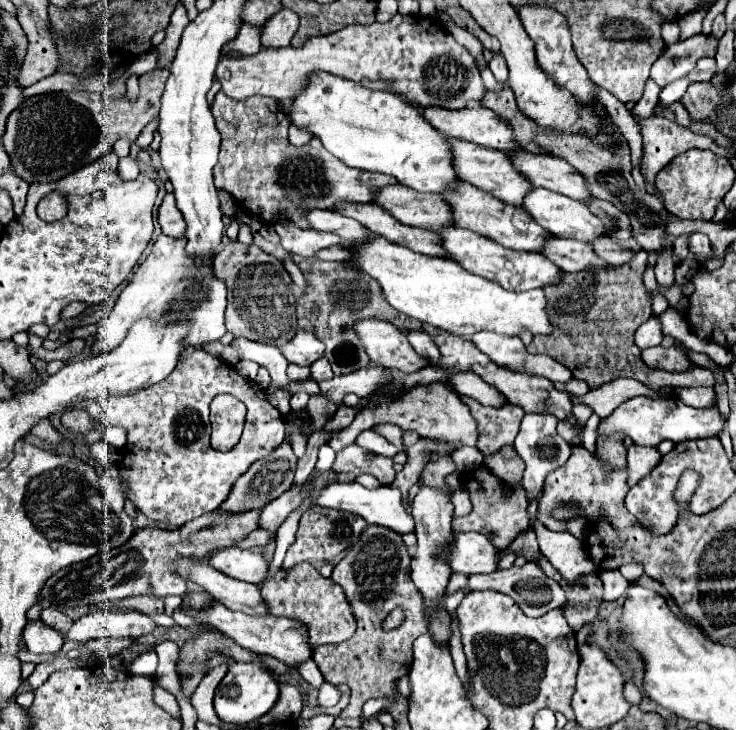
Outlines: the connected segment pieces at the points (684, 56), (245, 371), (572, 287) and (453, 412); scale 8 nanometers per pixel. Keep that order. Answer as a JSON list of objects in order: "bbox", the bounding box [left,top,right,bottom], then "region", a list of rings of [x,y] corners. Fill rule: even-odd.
[{"bbox":[651,34,717,88],"region":[[[697,34],[685,42],[677,42],[673,46],[667,46],[665,52],[659,56],[659,60],[651,68],[651,78],[663,88],[669,82],[687,76],[695,62],[703,56],[715,56],[717,52],[717,38]]]},{"bbox":[234,360,260,381],"region":[[[241,360],[235,365],[234,368],[246,380],[254,381],[260,366],[252,361]]]},{"bbox":[527,252,661,388],"region":[[[637,252],[635,258],[619,268],[607,268],[607,272],[583,272],[583,274],[565,274],[563,284],[557,284],[555,288],[545,288],[547,294],[547,312],[551,312],[551,320],[555,324],[567,324],[571,332],[559,332],[559,336],[537,336],[533,342],[527,346],[529,354],[547,354],[553,360],[561,362],[571,370],[571,374],[577,380],[583,380],[587,384],[605,384],[615,378],[627,376],[635,378],[643,384],[649,384],[651,388],[659,388],[661,378],[657,368],[647,366],[641,360],[641,350],[633,342],[633,334],[641,322],[651,318],[651,302],[649,294],[643,286],[643,272],[645,272],[645,262],[647,262],[647,252]]]},{"bbox":[329,384,479,450],"region":[[[429,384],[429,386],[417,386],[413,390],[401,392],[399,400],[381,400],[379,406],[367,406],[363,412],[359,412],[353,420],[353,424],[349,428],[345,428],[343,432],[339,432],[337,436],[333,436],[329,440],[329,446],[333,450],[341,450],[345,446],[349,446],[351,442],[355,442],[355,438],[363,432],[369,430],[377,424],[397,424],[401,430],[413,430],[417,432],[421,438],[429,438],[429,440],[437,440],[443,444],[449,444],[453,448],[461,448],[461,446],[477,446],[477,438],[479,438],[479,430],[477,430],[477,420],[471,416],[469,406],[461,402],[461,398],[451,392],[451,388],[447,388],[445,384]]]}]

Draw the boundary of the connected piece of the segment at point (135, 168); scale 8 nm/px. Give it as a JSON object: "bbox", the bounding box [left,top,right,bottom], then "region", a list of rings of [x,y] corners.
{"bbox":[119,156,139,180],"region":[[[125,156],[119,160],[119,174],[125,178],[125,180],[133,180],[139,176],[139,164],[137,160],[133,160],[131,156]]]}

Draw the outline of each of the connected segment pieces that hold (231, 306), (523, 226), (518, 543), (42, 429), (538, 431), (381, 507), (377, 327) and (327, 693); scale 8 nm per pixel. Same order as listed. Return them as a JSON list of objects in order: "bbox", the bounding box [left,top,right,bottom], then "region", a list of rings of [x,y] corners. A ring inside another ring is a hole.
[{"bbox":[213,242,297,346],"region":[[[241,242],[227,244],[213,260],[215,276],[225,280],[229,296],[227,296],[227,310],[225,310],[225,326],[235,338],[247,338],[261,344],[283,346],[297,328],[297,302],[291,288],[291,276],[283,268],[283,264],[265,254],[261,248],[245,246]]]},{"bbox":[445,182,551,252],"region":[[[463,182],[459,186],[459,192],[455,192],[455,196],[445,196],[445,200],[449,200],[451,208],[455,208],[455,226],[483,234],[505,248],[541,252],[545,246],[545,240],[551,238],[551,234],[545,228],[535,224],[535,220],[531,218],[531,214],[525,208],[505,204],[505,202],[497,200],[495,196],[491,196],[467,182]]]},{"bbox":[503,528,541,560],"region":[[[529,528],[527,530],[527,534],[521,538],[519,536],[519,540],[515,540],[515,544],[511,544],[511,548],[507,550],[507,552],[503,552],[503,556],[505,554],[509,554],[511,550],[517,550],[517,556],[527,556],[527,560],[535,560],[537,556],[541,556],[541,552],[539,552],[539,546],[537,546],[537,538],[535,538],[535,532]]]},{"bbox":[31,420,61,444],"region":[[[43,420],[43,424],[37,424],[31,432],[35,436],[39,436],[41,440],[47,440],[49,444],[59,444],[61,442],[61,434],[51,426],[51,420]]]},{"bbox":[513,414,571,502],"region":[[[525,414],[521,422],[521,430],[515,438],[513,448],[527,464],[525,474],[523,474],[523,490],[527,492],[529,502],[533,502],[539,496],[545,476],[553,472],[555,468],[563,466],[567,462],[567,456],[571,456],[571,446],[557,434],[555,426],[557,426],[557,420],[551,414]]]},{"bbox":[317,482,415,534],"region":[[[331,482],[327,484],[317,502],[317,506],[323,506],[323,508],[335,508],[335,510],[347,510],[351,514],[357,514],[361,516],[367,524],[377,524],[377,526],[385,526],[385,528],[391,528],[393,532],[397,534],[407,534],[407,532],[413,532],[415,528],[415,522],[411,520],[411,514],[401,506],[401,496],[399,496],[399,490],[397,488],[391,488],[391,486],[379,486],[377,490],[367,490],[363,488],[361,484],[357,482],[349,482],[349,484],[337,484],[337,482]]]},{"bbox":[355,320,427,374],"region":[[[363,320],[355,326],[355,330],[359,332],[359,338],[375,364],[401,370],[405,374],[427,366],[427,360],[411,348],[407,336],[393,324],[381,320]]]},{"bbox":[317,684,339,708],"region":[[[323,684],[321,686],[321,690],[319,690],[319,696],[317,696],[317,704],[319,706],[323,706],[323,708],[329,708],[329,706],[335,706],[337,702],[339,702],[339,690],[337,690],[337,686],[333,686],[333,684]]]}]

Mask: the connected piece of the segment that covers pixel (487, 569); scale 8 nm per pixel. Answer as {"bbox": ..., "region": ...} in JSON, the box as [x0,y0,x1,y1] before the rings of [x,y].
{"bbox":[445,532,499,574],"region":[[[477,532],[457,534],[453,542],[453,552],[445,554],[453,572],[461,574],[491,574],[499,568],[499,548]]]}

